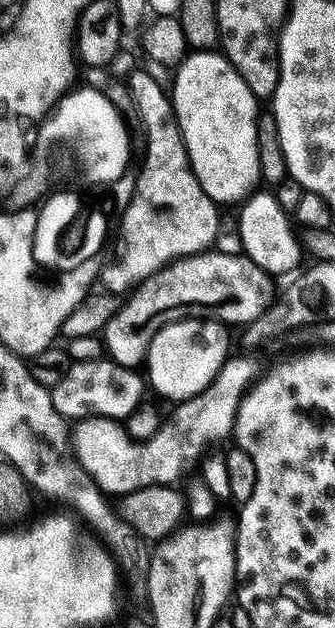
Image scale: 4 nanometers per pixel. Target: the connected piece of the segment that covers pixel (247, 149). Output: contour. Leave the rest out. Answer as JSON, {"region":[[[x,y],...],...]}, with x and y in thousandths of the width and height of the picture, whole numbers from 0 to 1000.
{"region":[[[648,81],[567,83],[552,96],[525,105],[519,116],[528,118],[516,123],[516,142],[510,135],[516,182],[528,185],[528,199],[540,204],[552,223],[564,268],[630,318],[651,323],[728,322],[770,299],[779,288],[767,239],[770,156],[758,154],[749,139],[725,132],[713,113],[701,113],[693,100]]]}

